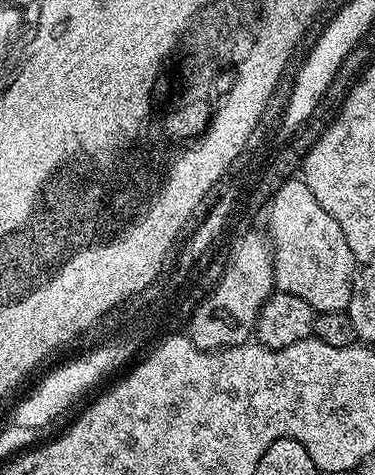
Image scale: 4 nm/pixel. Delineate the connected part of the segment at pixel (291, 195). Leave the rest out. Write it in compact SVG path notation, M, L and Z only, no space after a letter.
M287 179L278 187L267 206L266 233L272 246L275 288L279 292L298 295L298 299L321 313L347 310L358 262L346 244L342 227L322 211L322 203L314 199L314 191L304 180Z

